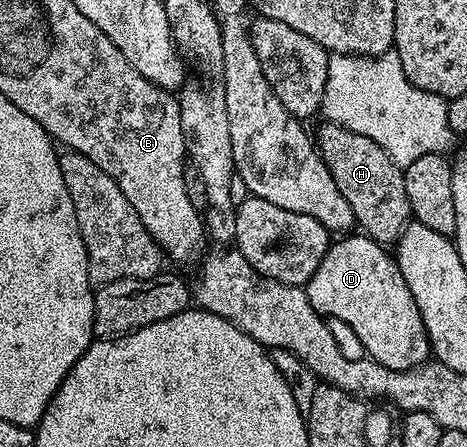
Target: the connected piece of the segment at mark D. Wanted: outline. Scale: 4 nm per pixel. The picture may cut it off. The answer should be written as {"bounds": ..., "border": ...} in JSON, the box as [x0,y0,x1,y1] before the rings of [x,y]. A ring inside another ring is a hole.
{"bounds":[308,234,429,370],"border":[[[348,234],[337,240],[340,241],[329,247],[318,270],[308,279],[310,306],[320,316],[341,320],[368,351],[365,353],[390,370],[410,370],[429,363],[426,326],[395,255],[363,234]]]}

